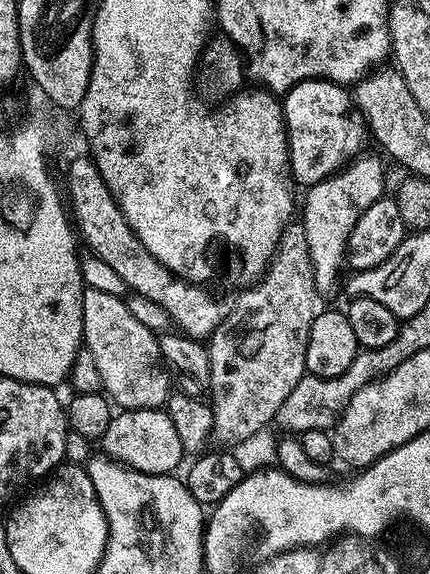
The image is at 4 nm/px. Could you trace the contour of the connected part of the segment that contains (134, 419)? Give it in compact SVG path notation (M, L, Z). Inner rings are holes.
M164 408L124 410L117 413L102 435L103 442L117 463L149 476L171 475L180 458L185 457L182 440L178 440L178 428L174 428L174 420L170 420L168 411Z

